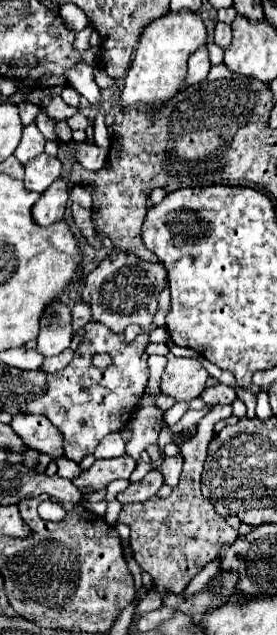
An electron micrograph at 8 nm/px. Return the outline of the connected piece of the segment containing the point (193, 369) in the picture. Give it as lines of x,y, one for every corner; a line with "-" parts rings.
169,359
159,387
175,401
191,401
203,393
207,377
209,373
199,359

